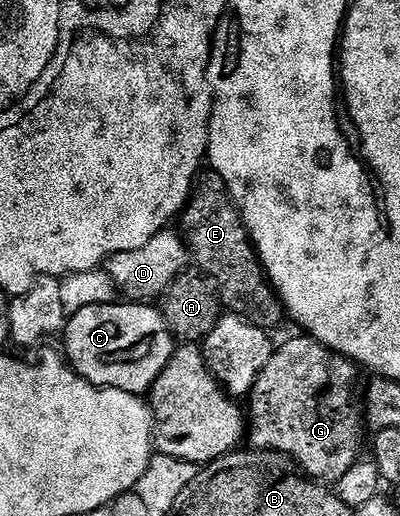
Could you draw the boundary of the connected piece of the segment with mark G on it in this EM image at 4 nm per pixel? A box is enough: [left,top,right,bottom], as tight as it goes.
[247,336,367,484]

